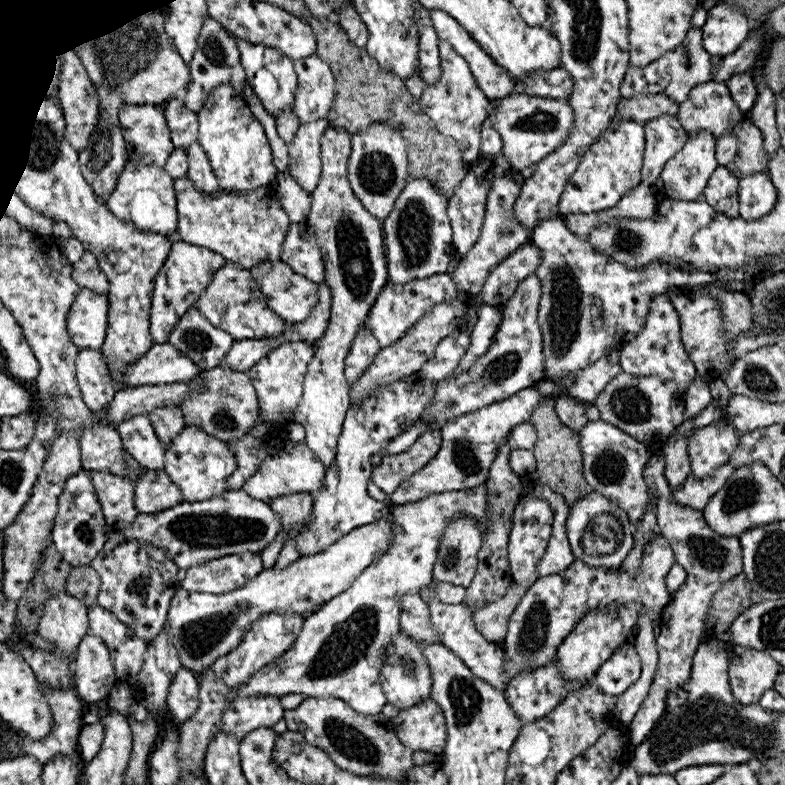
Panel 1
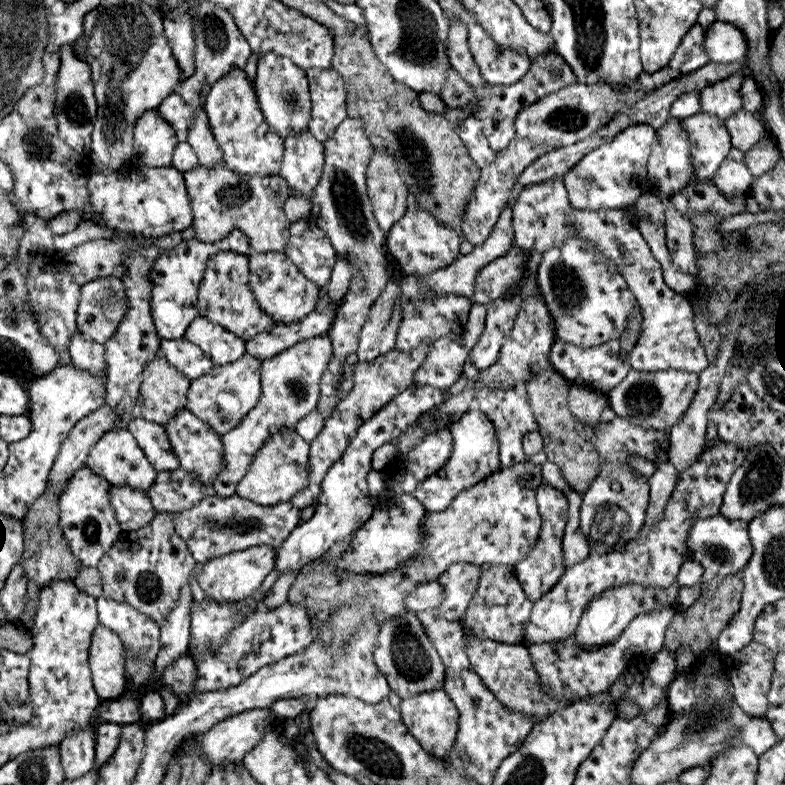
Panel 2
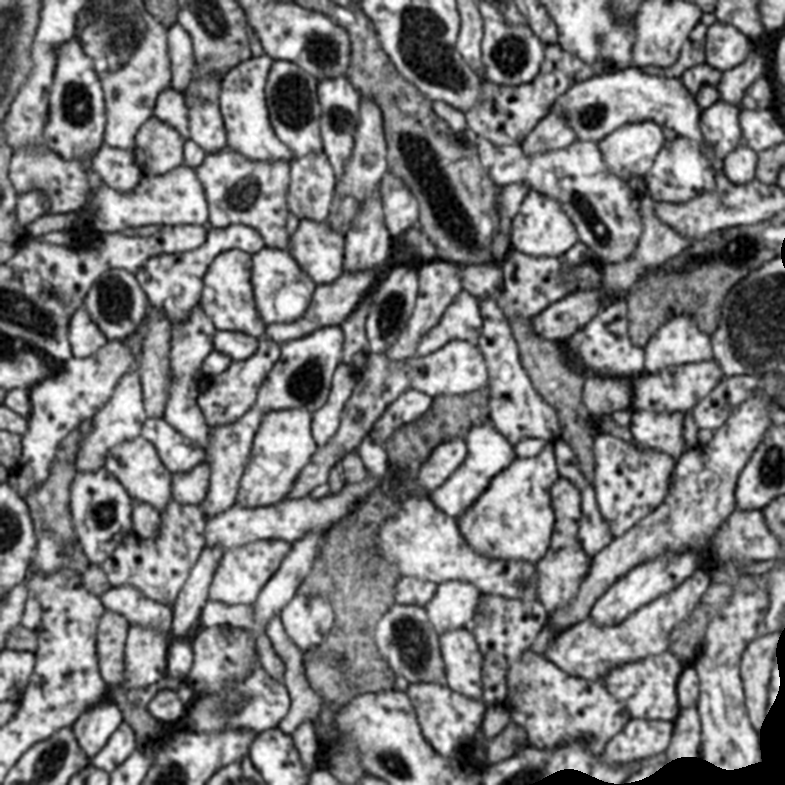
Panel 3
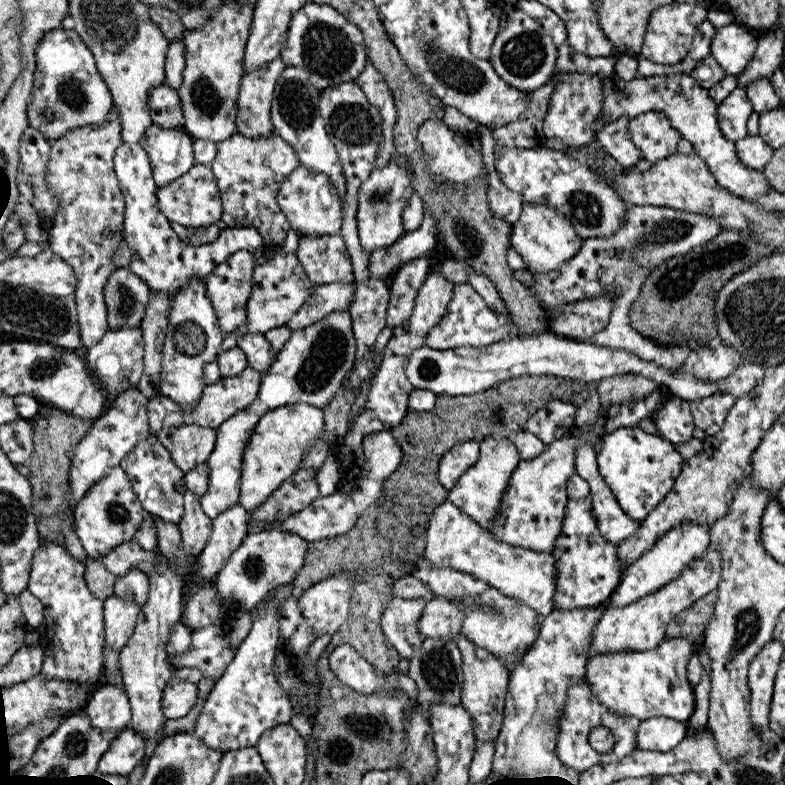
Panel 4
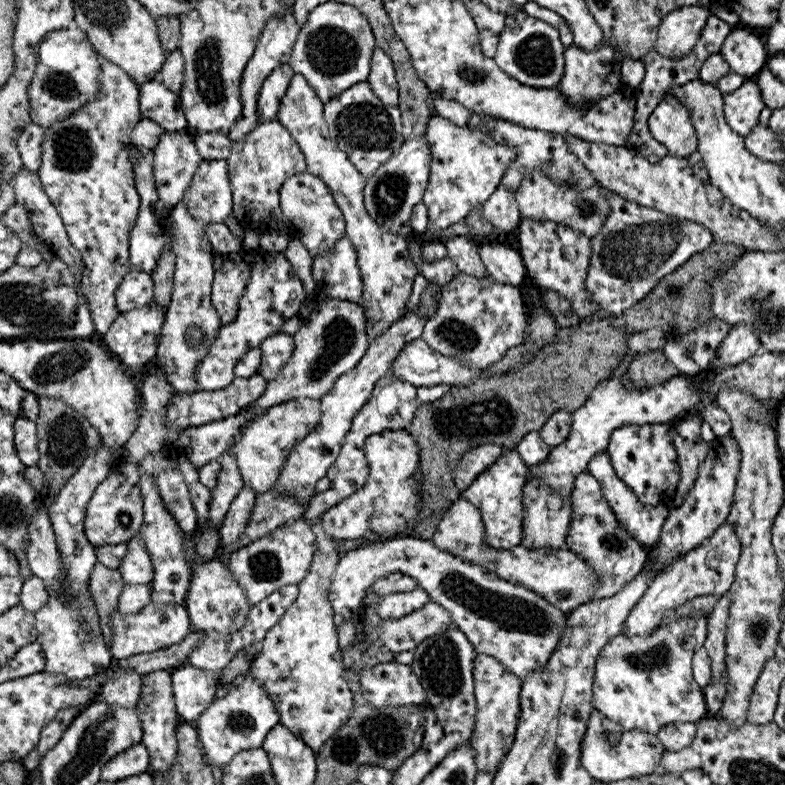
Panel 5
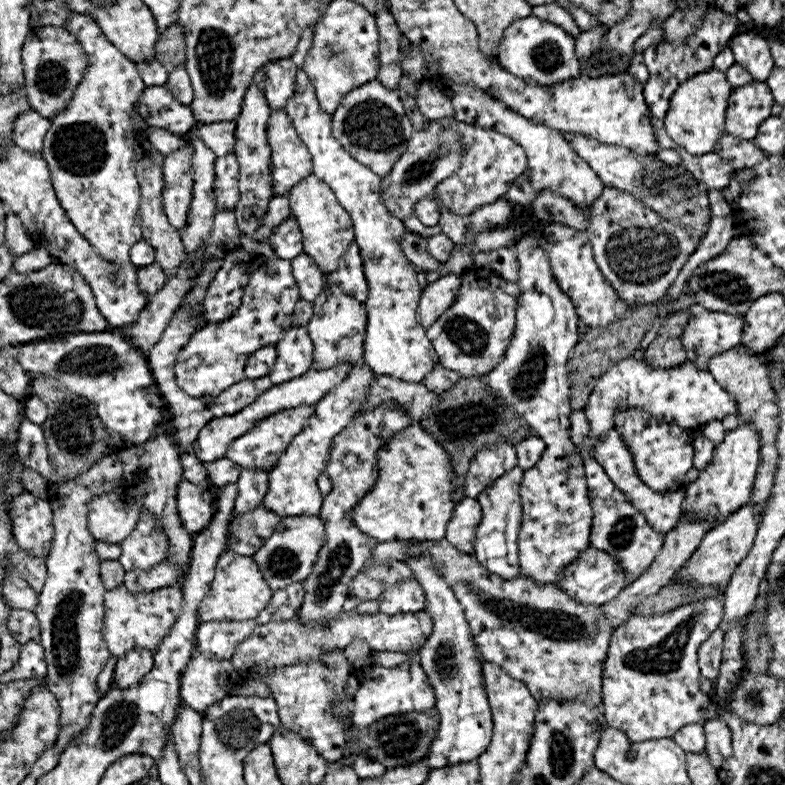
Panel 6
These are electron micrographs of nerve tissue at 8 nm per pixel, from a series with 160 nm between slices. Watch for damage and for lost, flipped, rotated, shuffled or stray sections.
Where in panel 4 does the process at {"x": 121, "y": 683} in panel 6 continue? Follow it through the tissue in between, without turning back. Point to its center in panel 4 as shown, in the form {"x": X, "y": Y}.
{"x": 109, "y": 708}

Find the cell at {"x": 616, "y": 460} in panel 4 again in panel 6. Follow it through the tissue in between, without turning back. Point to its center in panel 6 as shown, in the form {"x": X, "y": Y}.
{"x": 663, "y": 453}

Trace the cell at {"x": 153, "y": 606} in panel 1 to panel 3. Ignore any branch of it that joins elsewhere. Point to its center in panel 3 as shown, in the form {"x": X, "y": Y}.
{"x": 158, "y": 568}

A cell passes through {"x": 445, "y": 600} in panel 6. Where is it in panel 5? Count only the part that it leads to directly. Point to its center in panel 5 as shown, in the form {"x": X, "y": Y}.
{"x": 444, "y": 663}

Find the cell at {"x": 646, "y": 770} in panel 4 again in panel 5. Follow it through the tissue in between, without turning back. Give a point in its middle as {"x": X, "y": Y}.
{"x": 757, "y": 765}

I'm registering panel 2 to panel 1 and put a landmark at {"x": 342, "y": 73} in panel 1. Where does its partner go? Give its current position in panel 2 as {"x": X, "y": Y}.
{"x": 342, "y": 73}

